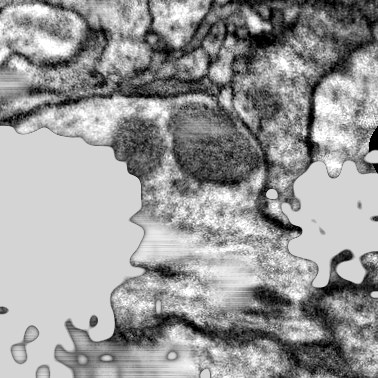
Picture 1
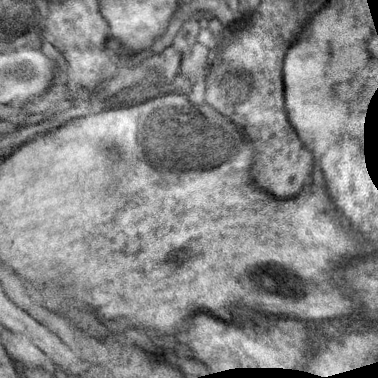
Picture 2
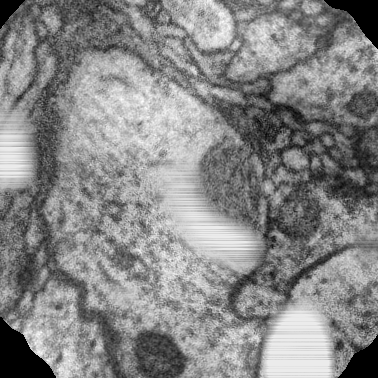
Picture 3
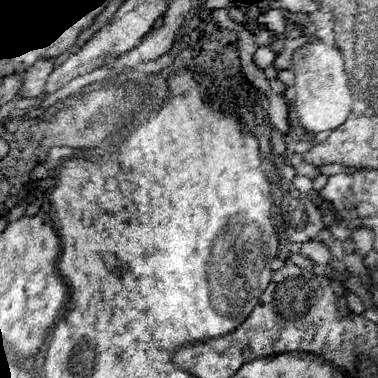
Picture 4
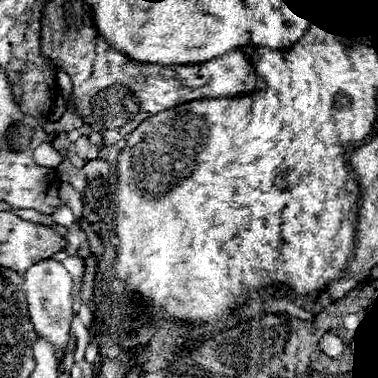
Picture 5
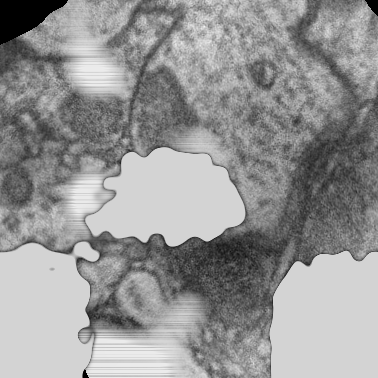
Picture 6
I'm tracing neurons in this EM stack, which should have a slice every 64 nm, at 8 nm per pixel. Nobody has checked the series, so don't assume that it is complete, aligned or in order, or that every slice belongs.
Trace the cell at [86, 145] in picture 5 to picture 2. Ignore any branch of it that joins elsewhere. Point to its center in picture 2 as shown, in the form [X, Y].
[193, 64]

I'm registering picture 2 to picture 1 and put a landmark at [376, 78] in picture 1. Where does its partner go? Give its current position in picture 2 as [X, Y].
[338, 39]

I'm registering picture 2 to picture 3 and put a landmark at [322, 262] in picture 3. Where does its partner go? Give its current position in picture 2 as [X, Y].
[286, 86]

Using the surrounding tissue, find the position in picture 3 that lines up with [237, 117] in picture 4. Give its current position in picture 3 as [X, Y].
[159, 82]

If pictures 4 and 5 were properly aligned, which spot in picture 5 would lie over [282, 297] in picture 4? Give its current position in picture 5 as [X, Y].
[128, 110]

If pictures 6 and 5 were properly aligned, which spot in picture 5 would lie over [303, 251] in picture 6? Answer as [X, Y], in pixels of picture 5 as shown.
[216, 338]

